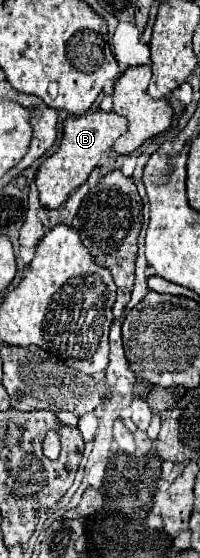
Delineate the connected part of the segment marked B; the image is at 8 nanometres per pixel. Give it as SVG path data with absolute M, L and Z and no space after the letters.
M90 111L80 117L68 117L64 121L64 137L60 143L60 149L42 161L36 173L36 185L40 193L40 203L46 209L58 209L66 203L70 193L78 189L82 183L86 183L92 169L98 165L102 153L112 151L114 141L126 131L128 123L126 117L120 117L118 113L110 111Z

